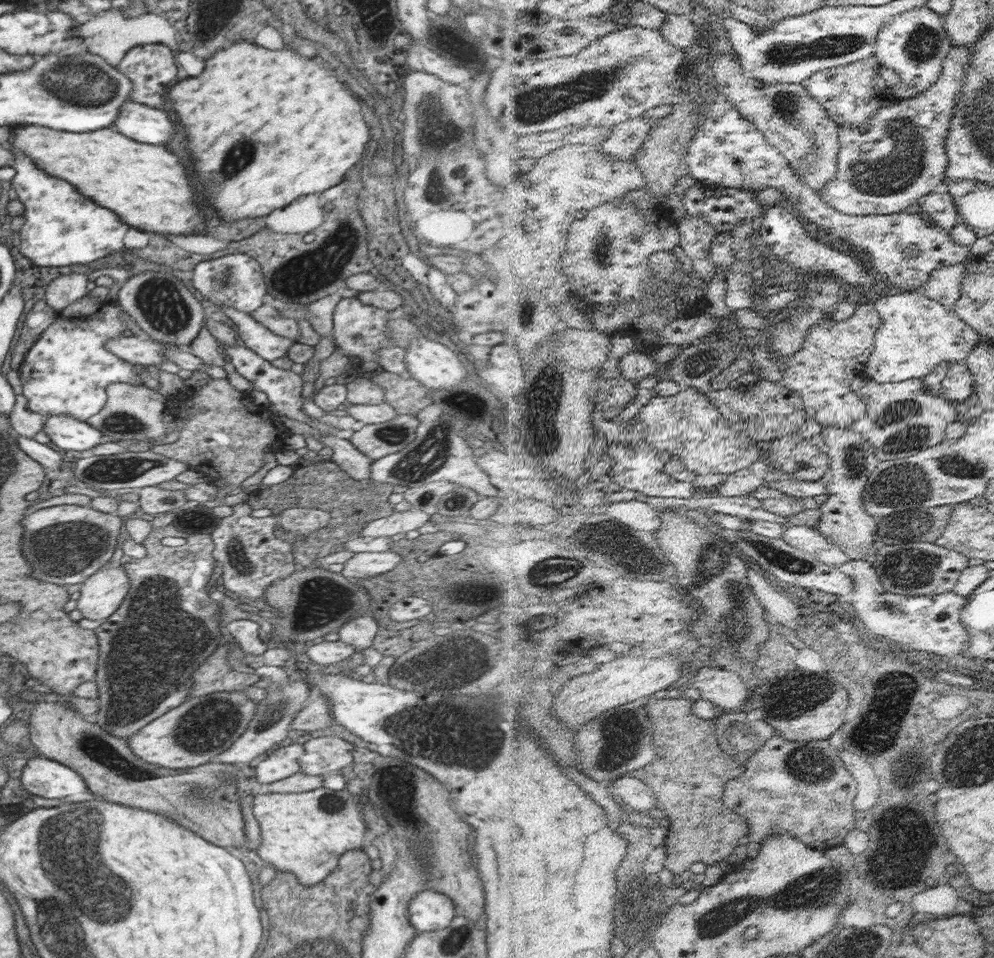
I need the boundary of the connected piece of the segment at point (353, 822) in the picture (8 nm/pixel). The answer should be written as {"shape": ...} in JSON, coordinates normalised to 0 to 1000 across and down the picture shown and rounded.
{"shape":[[[325,820],[315,826],[294,829],[264,829],[256,833],[256,852],[262,858],[264,881],[260,891],[270,904],[280,906],[280,910],[296,912],[304,925],[312,926],[325,919],[338,906],[340,897],[349,887],[366,883],[366,868],[369,864],[358,833],[352,833],[350,825],[335,826]]]}

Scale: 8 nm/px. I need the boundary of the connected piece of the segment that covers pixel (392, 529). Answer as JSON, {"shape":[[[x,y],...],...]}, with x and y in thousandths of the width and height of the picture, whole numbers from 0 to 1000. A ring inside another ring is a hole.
{"shape":[[[413,530],[403,535],[396,533],[394,538],[368,546],[361,557],[364,561],[370,559],[373,563],[381,559],[398,559],[398,557],[404,557],[404,555],[409,556],[412,553],[419,553],[419,551],[427,549],[427,545],[433,542],[433,539],[427,537],[427,533]]]}

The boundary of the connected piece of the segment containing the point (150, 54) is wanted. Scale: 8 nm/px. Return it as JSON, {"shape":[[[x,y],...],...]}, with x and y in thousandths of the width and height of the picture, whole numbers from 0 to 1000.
{"shape":[[[155,45],[132,50],[118,67],[118,72],[125,76],[125,79],[128,79],[133,87],[131,104],[161,114],[167,94],[173,92],[173,86],[179,77],[177,68],[175,54],[165,46]]]}

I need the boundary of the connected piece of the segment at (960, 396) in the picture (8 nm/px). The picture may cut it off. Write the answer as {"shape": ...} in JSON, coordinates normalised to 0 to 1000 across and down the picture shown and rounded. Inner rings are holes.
{"shape":[[[970,377],[959,378],[948,399],[948,409],[964,424],[971,426],[979,421],[980,394]]]}

